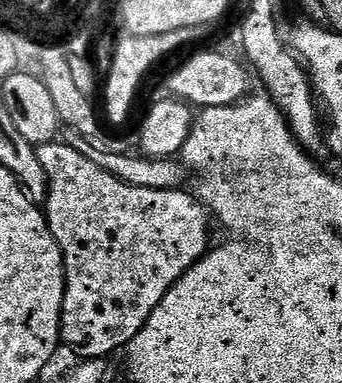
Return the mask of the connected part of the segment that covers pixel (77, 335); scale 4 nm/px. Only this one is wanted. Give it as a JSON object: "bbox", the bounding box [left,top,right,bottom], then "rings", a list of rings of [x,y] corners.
{"bbox":[38,142,212,360],"rings":[[[69,142],[43,144],[38,148],[38,157],[40,158],[40,166],[44,166],[46,186],[48,189],[44,201],[46,223],[50,225],[52,234],[60,246],[62,261],[66,267],[66,294],[64,296],[64,306],[62,307],[61,343],[65,345],[65,347],[67,344],[67,346],[78,355],[78,358],[82,360],[110,358],[110,355],[112,355],[117,348],[122,350],[129,346],[136,338],[136,334],[140,334],[140,330],[148,322],[152,313],[160,306],[162,299],[164,299],[165,296],[173,290],[174,285],[206,255],[212,244],[212,241],[210,241],[210,224],[212,225],[212,217],[206,205],[195,199],[191,193],[190,197],[189,194],[186,193],[186,190],[165,192],[164,190],[148,190],[140,186],[125,184],[120,178],[108,174],[106,170],[100,166],[96,166],[96,164],[88,158],[84,158],[84,154],[80,154],[76,151]]]}

